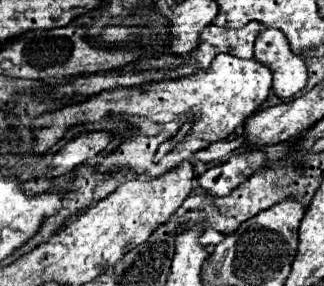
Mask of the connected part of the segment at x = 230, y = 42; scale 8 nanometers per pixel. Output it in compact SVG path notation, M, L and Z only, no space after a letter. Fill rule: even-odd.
M252 21L240 29L208 25L208 29L204 29L202 41L214 45L218 53L230 53L242 59L250 59L254 57L254 41L262 29L264 25L260 25L258 21Z

